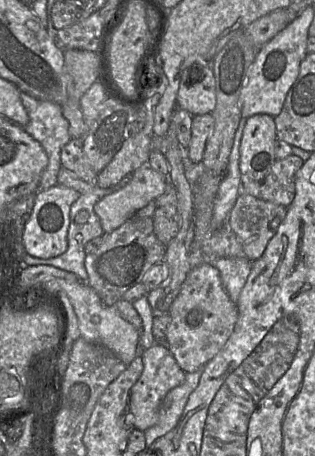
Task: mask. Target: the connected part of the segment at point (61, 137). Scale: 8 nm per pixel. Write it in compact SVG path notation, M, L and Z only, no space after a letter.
M24 92L20 98L29 116L29 122L23 129L41 144L48 156L48 165L39 184L40 190L46 190L57 184L62 167L61 150L71 140L68 121L59 104L38 100Z

